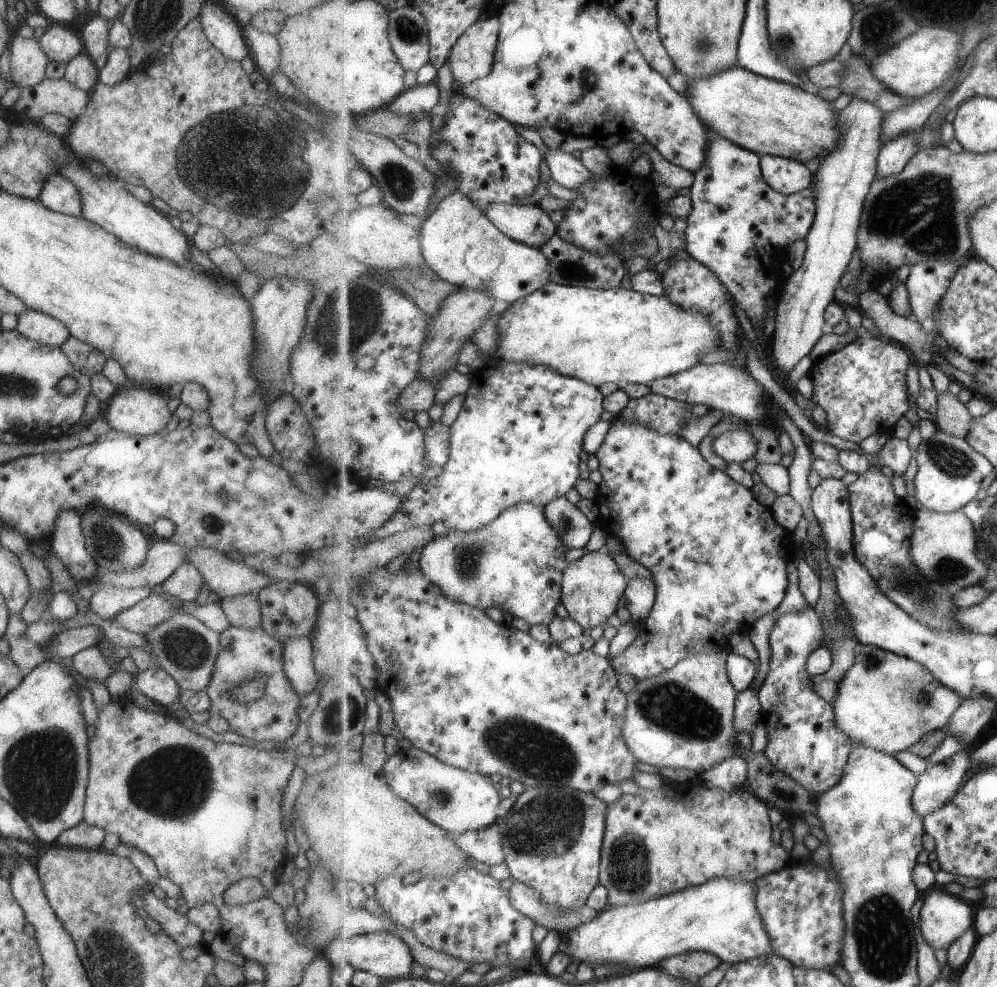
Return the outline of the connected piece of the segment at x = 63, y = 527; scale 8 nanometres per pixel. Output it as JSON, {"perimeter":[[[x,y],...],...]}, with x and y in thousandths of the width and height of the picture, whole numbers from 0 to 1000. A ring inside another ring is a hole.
{"perimeter":[[[60,517],[50,545],[51,558],[60,565],[77,592],[88,592],[99,575],[86,557],[80,527],[79,518]]]}

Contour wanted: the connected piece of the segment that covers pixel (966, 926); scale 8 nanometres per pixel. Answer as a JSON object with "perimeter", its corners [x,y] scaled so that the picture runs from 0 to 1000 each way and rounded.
{"perimeter":[[[945,898],[934,901],[927,909],[924,939],[939,963],[952,963],[963,948],[978,938],[981,920],[976,915],[951,906]]]}

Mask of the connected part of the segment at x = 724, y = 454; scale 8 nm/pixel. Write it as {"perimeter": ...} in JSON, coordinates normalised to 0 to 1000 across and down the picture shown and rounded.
{"perimeter":[[[748,435],[727,437],[718,442],[714,448],[714,456],[730,469],[757,465],[760,452],[762,452],[760,444]]]}

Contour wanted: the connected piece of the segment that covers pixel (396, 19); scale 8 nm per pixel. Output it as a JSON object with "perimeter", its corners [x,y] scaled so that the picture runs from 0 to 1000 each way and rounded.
{"perimeter":[[[413,5],[391,12],[391,39],[407,72],[419,73],[432,64],[429,20]]]}

